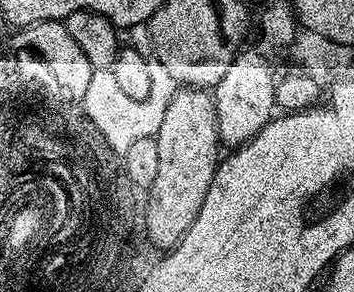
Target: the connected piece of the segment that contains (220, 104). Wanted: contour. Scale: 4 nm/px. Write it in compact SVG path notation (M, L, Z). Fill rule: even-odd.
M247 49L235 54L229 71L213 86L215 114L219 128L219 140L224 146L238 147L257 135L276 112L275 82L277 72L271 61L259 49Z

